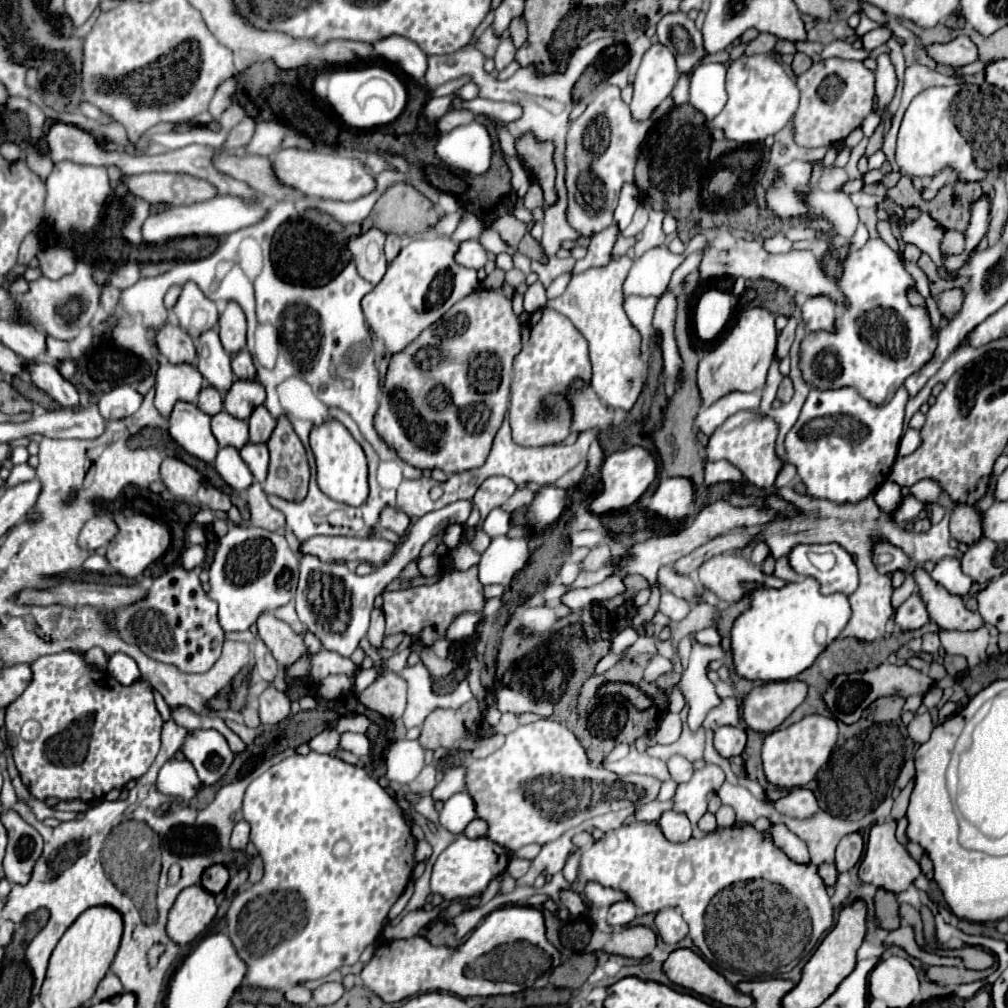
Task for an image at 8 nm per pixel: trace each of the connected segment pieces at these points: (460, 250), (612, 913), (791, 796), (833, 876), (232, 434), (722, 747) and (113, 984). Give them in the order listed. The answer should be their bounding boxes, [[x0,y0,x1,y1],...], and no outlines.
[[455,241,487,269],[607,901,637,927],[773,787,819,819],[819,865,837,887],[211,411,249,449],[715,727,747,759],[95,973,123,1001]]

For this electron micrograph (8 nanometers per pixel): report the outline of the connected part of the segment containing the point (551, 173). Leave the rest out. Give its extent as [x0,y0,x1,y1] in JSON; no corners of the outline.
[517,137,555,203]

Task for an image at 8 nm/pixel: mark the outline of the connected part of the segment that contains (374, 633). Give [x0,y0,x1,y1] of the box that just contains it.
[367,609,385,649]

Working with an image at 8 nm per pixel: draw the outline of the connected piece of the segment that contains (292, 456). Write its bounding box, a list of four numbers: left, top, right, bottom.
[265,417,309,499]

